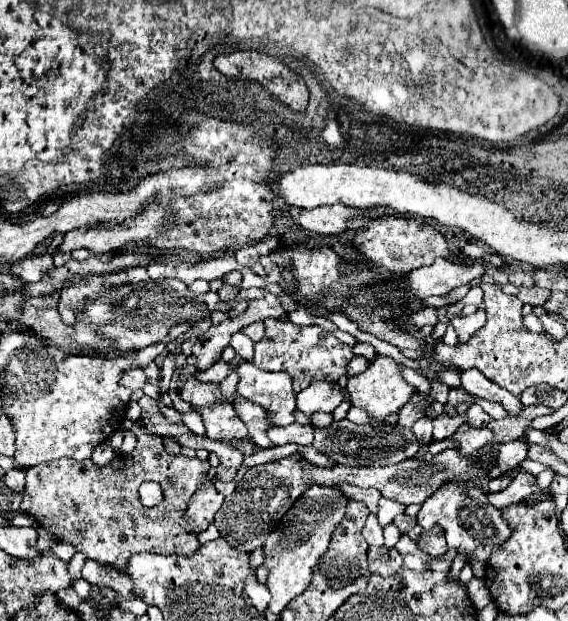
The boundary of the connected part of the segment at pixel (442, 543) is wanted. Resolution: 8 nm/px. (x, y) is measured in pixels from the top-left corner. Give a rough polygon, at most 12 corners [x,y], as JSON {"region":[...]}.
{"region":[[440,528],[424,530],[418,538],[420,550],[438,558],[448,546]]}

